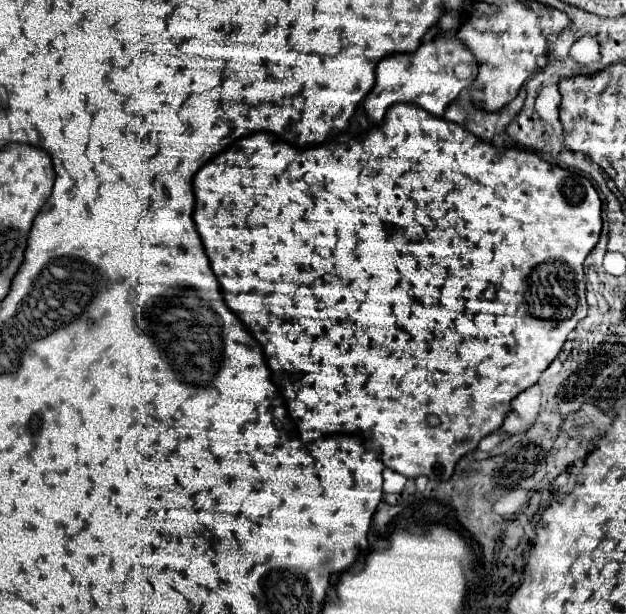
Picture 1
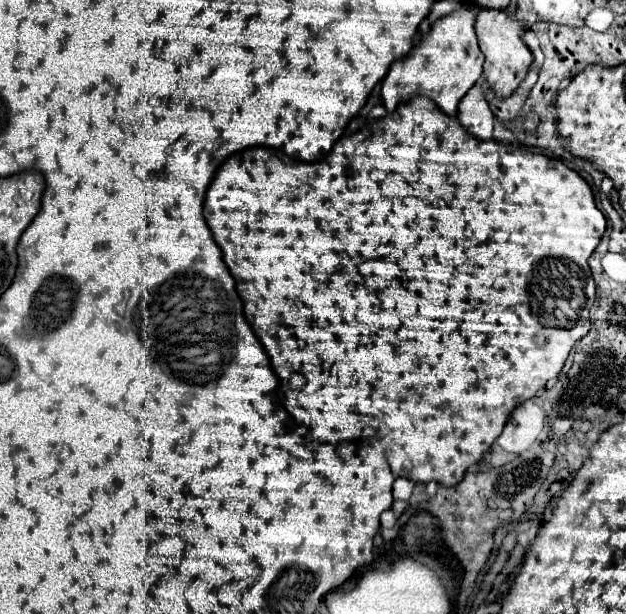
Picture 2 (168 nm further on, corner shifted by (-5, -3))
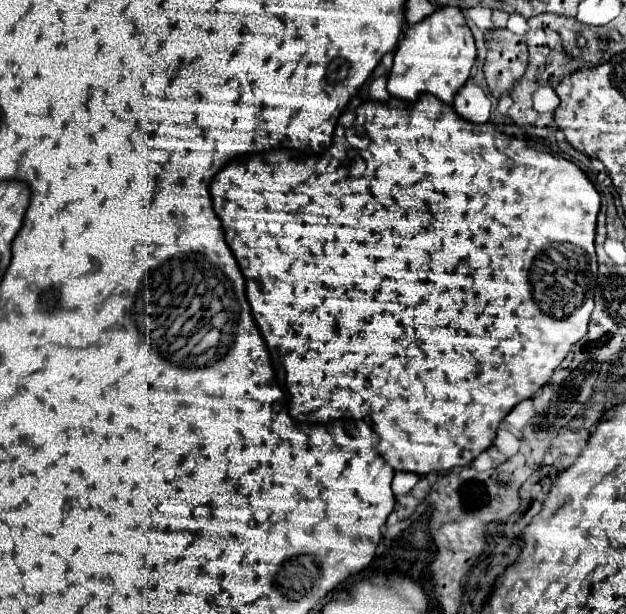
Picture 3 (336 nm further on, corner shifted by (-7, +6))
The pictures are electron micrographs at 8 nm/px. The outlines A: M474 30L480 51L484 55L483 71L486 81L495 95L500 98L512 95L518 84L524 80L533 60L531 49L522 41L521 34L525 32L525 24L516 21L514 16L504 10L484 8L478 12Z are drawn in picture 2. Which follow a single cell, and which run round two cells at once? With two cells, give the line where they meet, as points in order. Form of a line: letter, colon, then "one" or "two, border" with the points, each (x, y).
A: one

